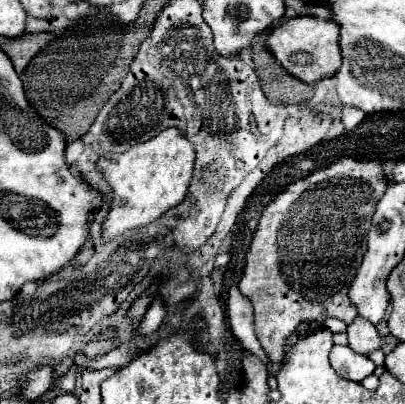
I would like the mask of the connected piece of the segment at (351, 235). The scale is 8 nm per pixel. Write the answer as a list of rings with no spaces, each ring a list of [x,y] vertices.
[[[347,152],[337,156],[329,166],[313,170],[309,176],[291,182],[263,210],[245,256],[239,290],[251,300],[255,308],[255,334],[263,350],[269,354],[271,362],[281,362],[285,358],[285,342],[301,322],[323,324],[327,318],[341,318],[343,322],[351,324],[359,316],[355,304],[349,300],[347,294],[367,250],[371,216],[387,186],[389,180],[379,160],[369,160],[357,152]]]

